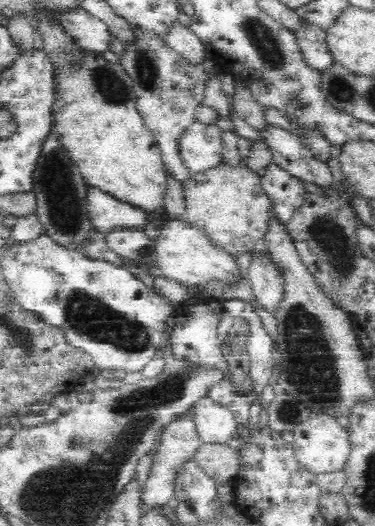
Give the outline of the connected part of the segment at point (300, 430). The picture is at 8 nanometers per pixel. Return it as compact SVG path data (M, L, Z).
M331 416L306 419L293 432L293 456L309 473L320 474L343 469L350 453L348 431Z

